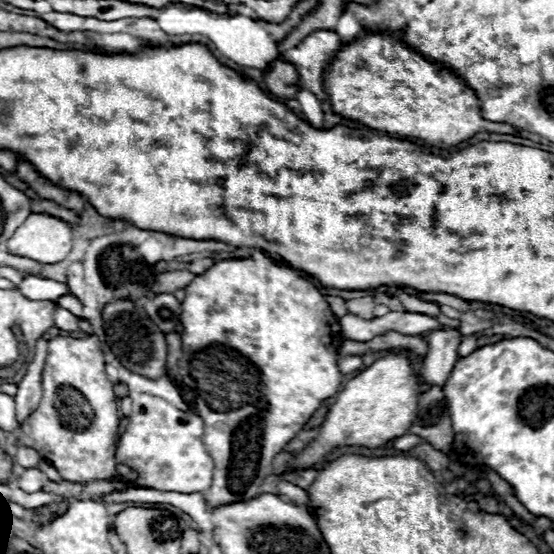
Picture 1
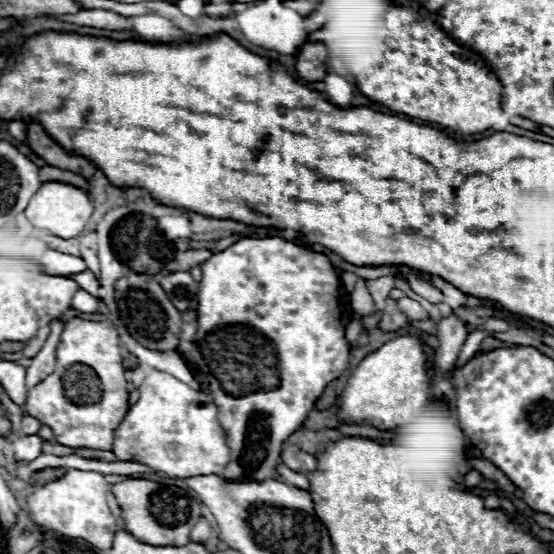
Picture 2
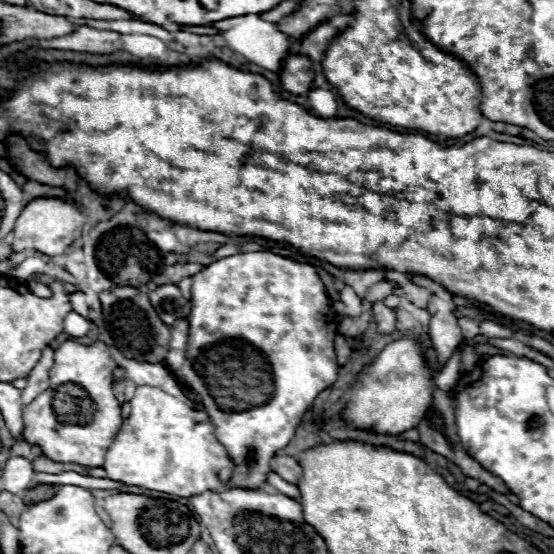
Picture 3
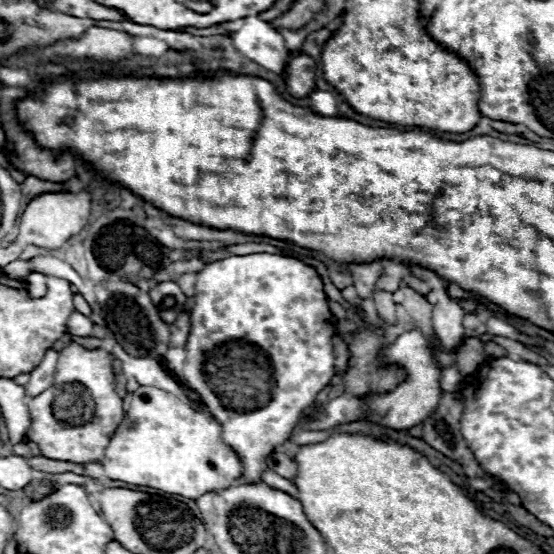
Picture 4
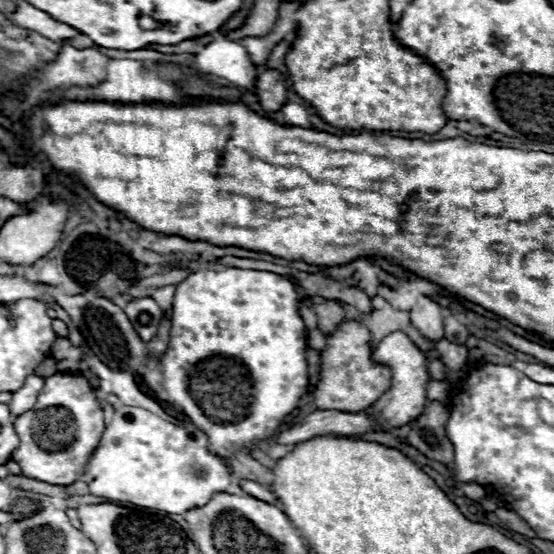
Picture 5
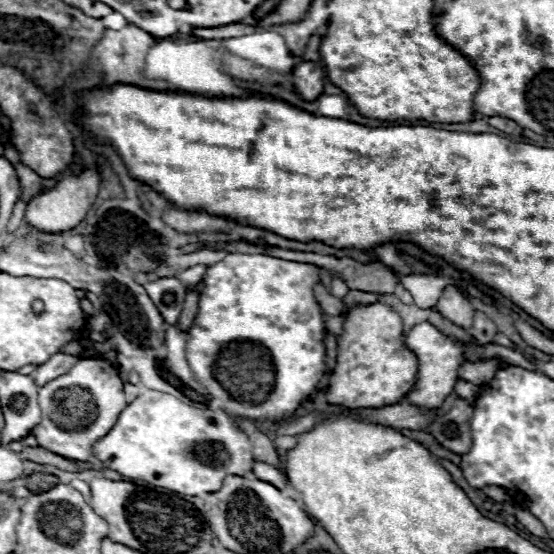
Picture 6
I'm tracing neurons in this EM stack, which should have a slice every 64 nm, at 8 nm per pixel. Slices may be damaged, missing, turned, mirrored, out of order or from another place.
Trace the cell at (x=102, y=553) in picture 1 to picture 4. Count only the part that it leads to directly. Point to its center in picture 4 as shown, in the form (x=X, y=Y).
(x=60, y=533)

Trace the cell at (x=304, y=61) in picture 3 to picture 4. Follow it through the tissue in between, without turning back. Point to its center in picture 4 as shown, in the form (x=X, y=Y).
(x=300, y=74)

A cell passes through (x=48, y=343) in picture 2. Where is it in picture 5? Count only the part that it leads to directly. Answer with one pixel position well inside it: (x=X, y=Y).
(x=23, y=400)

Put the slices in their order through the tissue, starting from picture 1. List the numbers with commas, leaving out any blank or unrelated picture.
1, 2, 3, 4, 5, 6

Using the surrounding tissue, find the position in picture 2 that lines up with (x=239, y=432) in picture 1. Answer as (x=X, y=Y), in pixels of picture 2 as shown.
(x=250, y=416)

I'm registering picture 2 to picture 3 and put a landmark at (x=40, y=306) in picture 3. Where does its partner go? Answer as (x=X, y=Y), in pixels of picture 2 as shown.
(x=52, y=285)

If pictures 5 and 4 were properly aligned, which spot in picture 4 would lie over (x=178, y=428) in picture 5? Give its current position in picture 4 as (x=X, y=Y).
(x=197, y=412)

